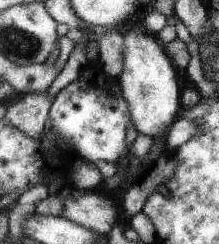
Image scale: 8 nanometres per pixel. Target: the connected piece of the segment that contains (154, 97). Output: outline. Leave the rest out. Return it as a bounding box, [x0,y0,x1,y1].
[119,30,180,139]

